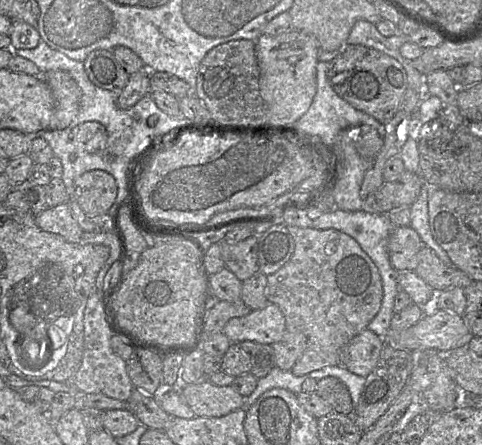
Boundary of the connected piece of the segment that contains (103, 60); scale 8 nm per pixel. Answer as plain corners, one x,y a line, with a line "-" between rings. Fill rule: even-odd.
99,49
83,61
89,80
99,88
120,93
127,85
129,74
119,64
112,50

